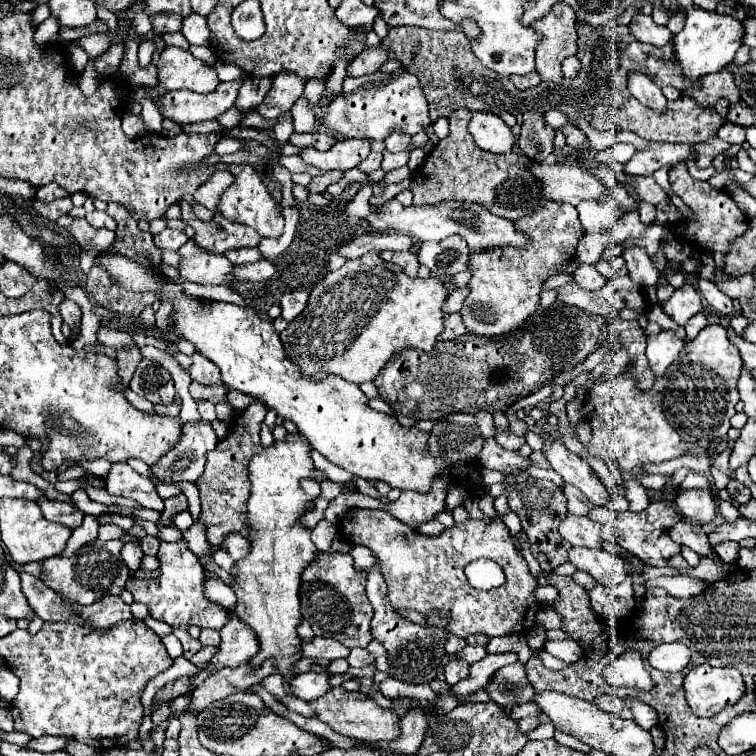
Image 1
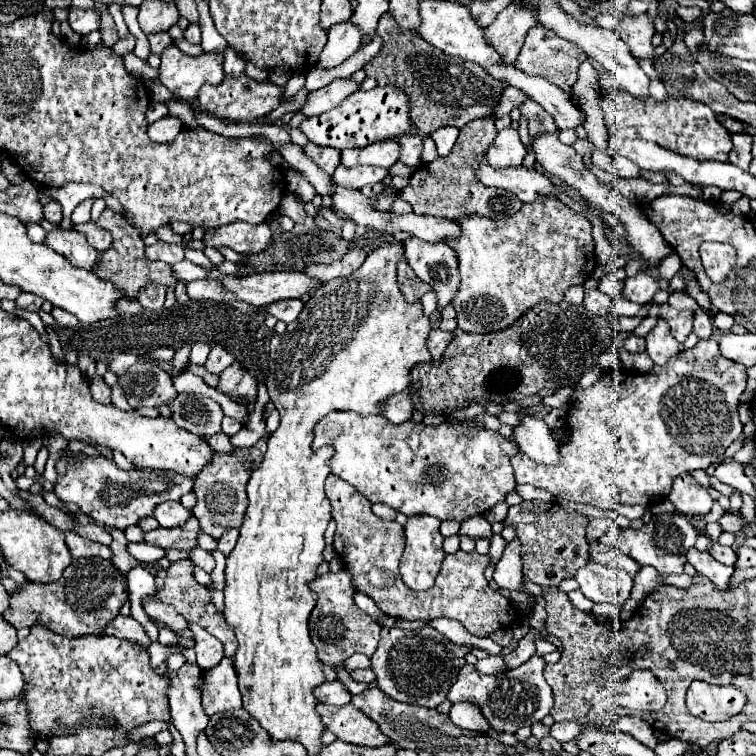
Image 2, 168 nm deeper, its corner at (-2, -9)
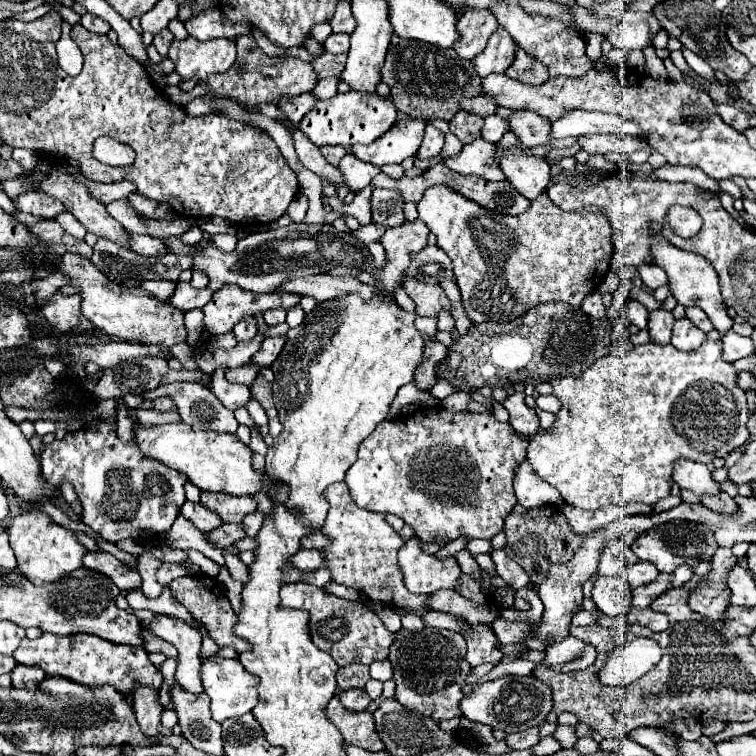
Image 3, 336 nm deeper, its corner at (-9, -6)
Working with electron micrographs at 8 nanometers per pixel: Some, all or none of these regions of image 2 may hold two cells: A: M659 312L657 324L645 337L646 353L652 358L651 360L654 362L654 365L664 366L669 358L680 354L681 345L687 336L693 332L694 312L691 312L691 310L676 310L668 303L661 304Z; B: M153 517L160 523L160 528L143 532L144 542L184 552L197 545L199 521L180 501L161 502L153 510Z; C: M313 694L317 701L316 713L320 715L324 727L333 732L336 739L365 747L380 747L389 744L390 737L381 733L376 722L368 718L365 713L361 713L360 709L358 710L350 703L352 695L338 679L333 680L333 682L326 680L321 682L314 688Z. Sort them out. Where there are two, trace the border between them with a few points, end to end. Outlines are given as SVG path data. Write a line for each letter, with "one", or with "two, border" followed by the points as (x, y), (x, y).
A: two, border (659, 318), (664, 320), (671, 335), (680, 345)
B: two, border (191, 514), (180, 525), (160, 527)
C: two, border (317, 703), (333, 705), (349, 703)

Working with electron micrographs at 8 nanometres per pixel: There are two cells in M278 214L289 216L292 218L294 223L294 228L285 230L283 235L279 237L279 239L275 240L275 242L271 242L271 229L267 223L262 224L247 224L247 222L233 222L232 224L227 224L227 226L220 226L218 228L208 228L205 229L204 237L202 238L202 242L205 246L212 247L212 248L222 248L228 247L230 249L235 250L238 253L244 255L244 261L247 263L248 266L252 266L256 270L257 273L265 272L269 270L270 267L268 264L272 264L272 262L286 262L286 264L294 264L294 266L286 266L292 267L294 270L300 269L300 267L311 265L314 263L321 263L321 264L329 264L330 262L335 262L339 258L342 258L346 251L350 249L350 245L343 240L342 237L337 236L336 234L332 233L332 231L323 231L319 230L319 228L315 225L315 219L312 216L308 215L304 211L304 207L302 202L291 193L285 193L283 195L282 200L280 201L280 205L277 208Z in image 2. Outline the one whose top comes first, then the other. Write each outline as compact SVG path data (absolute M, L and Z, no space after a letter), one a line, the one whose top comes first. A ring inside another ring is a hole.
M286 192L285 195L283 195L280 205L277 208L277 212L278 214L292 218L293 222L295 222L294 228L285 230L283 235L279 237L279 239L275 240L274 243L270 242L265 248L264 252L261 254L250 254L244 256L243 262L247 263L248 266L252 266L257 273L269 270L269 268L272 266L268 266L268 264L272 264L272 262L286 262L286 264L294 264L294 266L286 266L292 267L294 270L314 263L329 264L330 262L335 262L339 258L342 258L342 256L346 254L346 251L350 249L350 245L346 242L346 240L343 240L342 237L337 236L336 234L332 233L332 231L329 232L321 229L319 230L319 228L317 228L315 225L315 219L304 211L302 202L300 202L300 200L298 200L294 194Z
M233 222L227 226L205 229L202 242L212 248L228 247L242 255L261 254L271 242L271 229L267 223L247 224Z

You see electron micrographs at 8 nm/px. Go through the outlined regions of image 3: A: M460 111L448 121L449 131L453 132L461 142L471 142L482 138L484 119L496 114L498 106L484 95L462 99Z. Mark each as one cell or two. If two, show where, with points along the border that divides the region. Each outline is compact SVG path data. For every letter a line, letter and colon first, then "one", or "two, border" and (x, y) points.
A: two, border (460, 110), (476, 114), (483, 120)

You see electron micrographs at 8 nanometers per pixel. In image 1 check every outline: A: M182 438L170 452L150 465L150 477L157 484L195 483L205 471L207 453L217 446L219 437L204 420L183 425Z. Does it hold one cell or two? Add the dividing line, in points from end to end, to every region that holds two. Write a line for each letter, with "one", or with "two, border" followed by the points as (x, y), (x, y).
A: one

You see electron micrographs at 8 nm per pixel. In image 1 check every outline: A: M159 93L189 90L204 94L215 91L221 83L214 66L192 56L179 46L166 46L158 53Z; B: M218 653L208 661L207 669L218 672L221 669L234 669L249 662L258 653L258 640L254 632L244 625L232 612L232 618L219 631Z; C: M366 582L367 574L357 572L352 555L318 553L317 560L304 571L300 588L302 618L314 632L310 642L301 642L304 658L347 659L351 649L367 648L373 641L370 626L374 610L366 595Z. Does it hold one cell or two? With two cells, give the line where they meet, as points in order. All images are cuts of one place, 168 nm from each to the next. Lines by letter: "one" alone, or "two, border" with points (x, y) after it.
A: one
B: one
C: two, border (314, 636), (334, 638), (350, 650)

